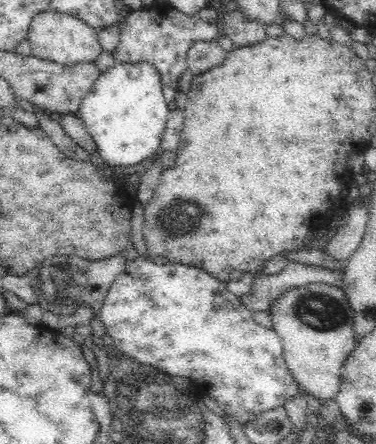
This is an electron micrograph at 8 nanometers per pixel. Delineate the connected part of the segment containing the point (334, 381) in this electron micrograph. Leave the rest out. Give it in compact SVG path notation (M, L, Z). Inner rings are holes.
M314 282L288 288L280 297L270 300L267 309L272 316L273 330L280 336L283 356L298 386L314 398L332 401L341 383L341 368L358 345L353 332L354 310L350 307L342 288Z

